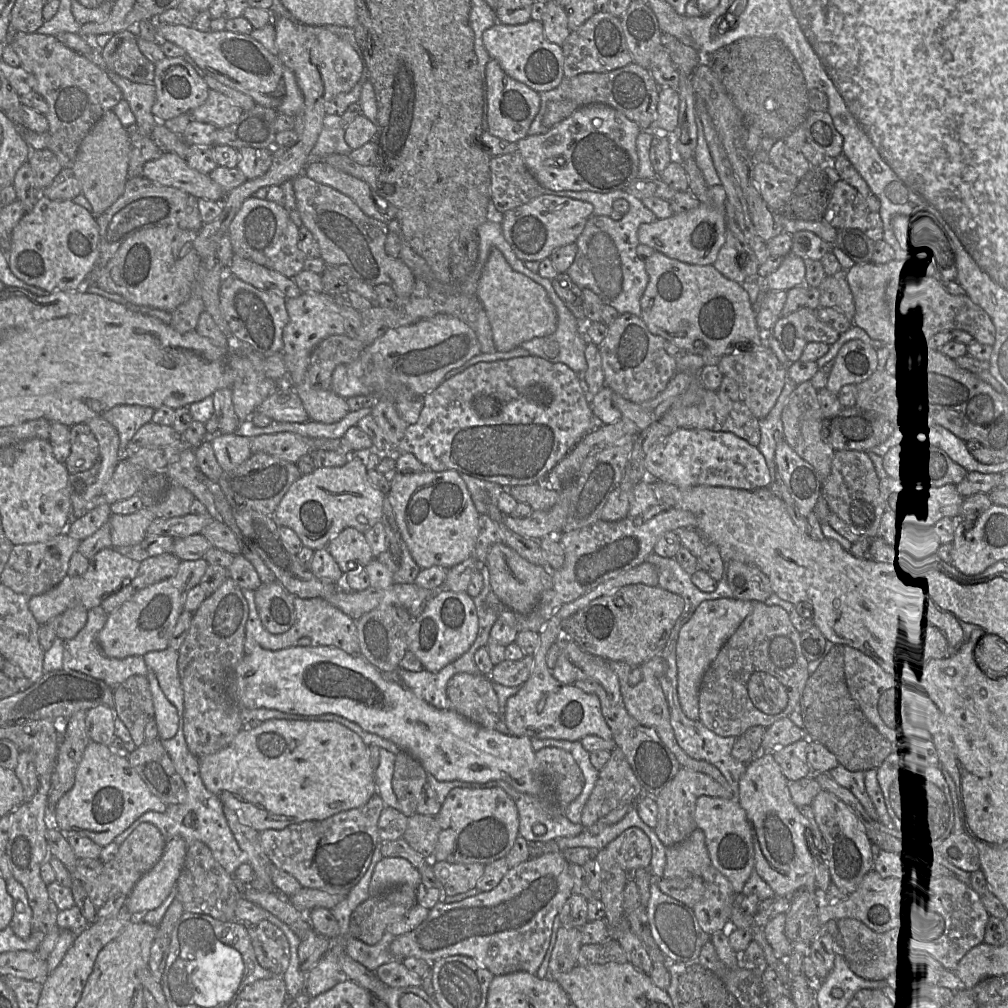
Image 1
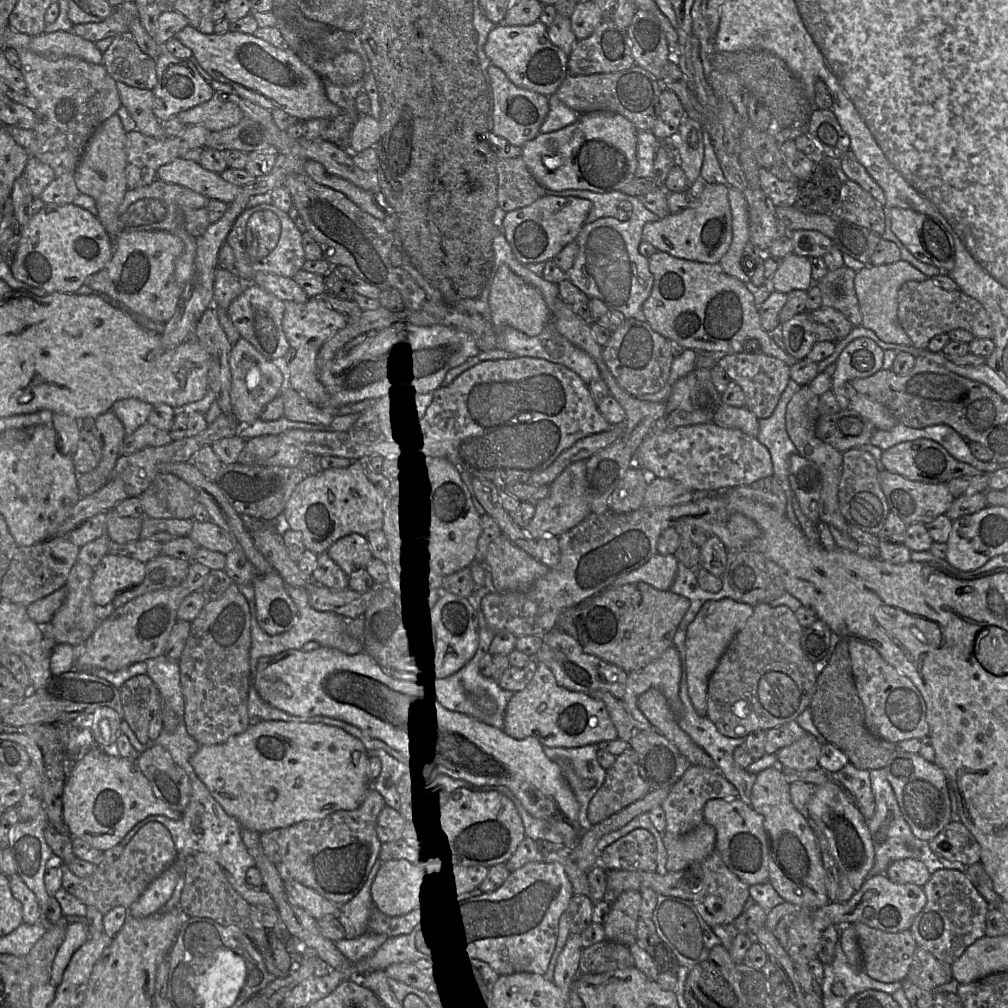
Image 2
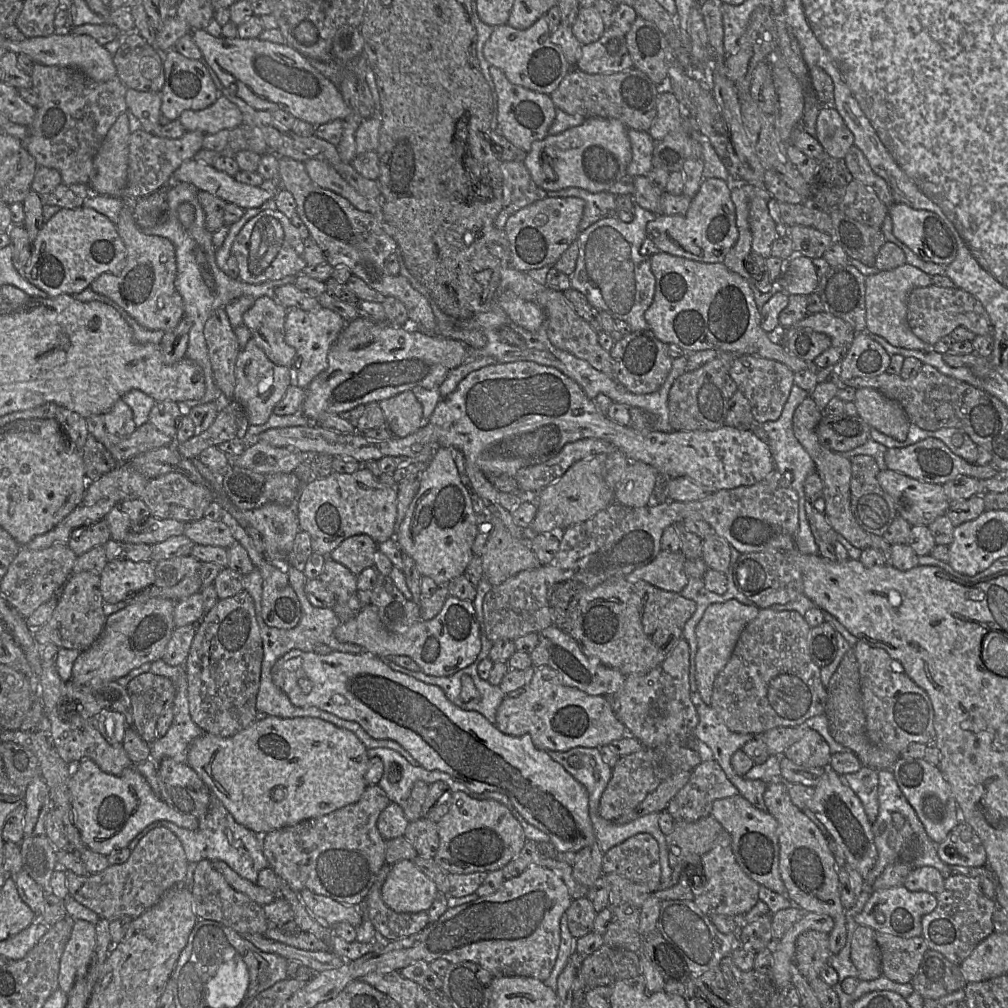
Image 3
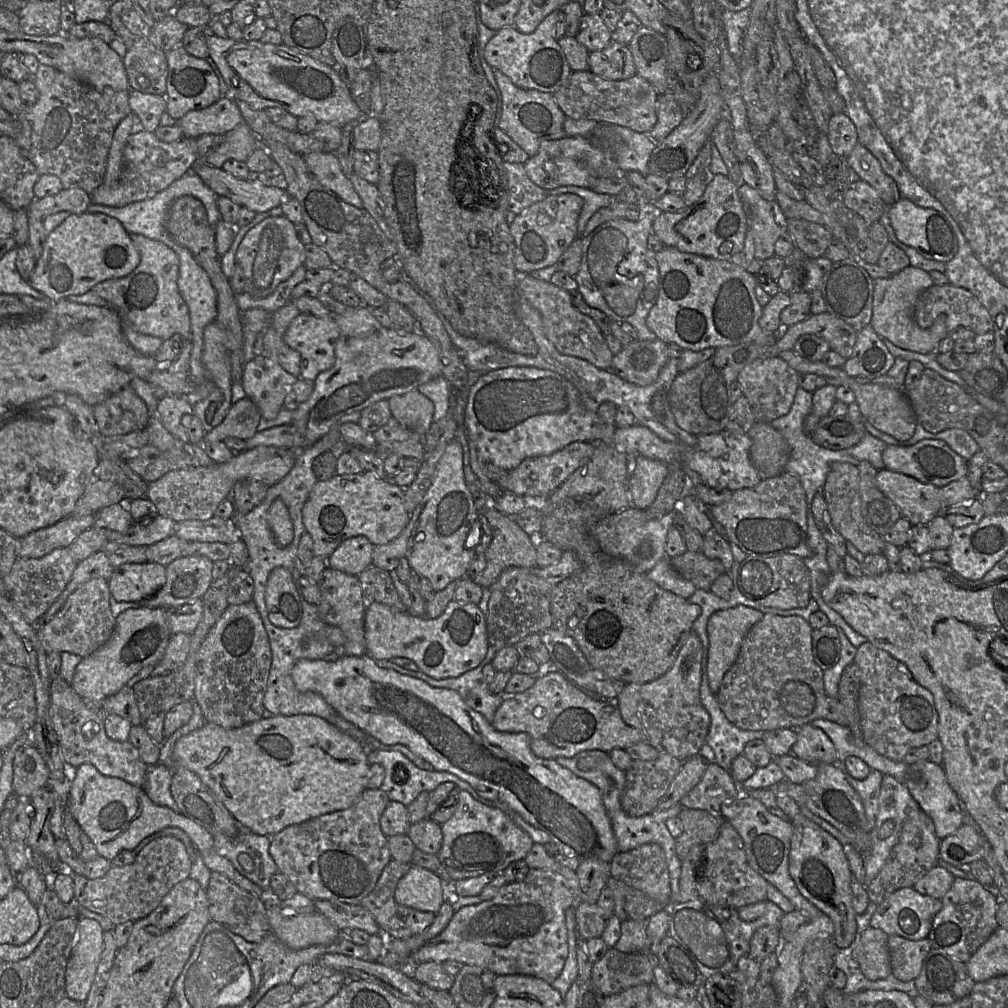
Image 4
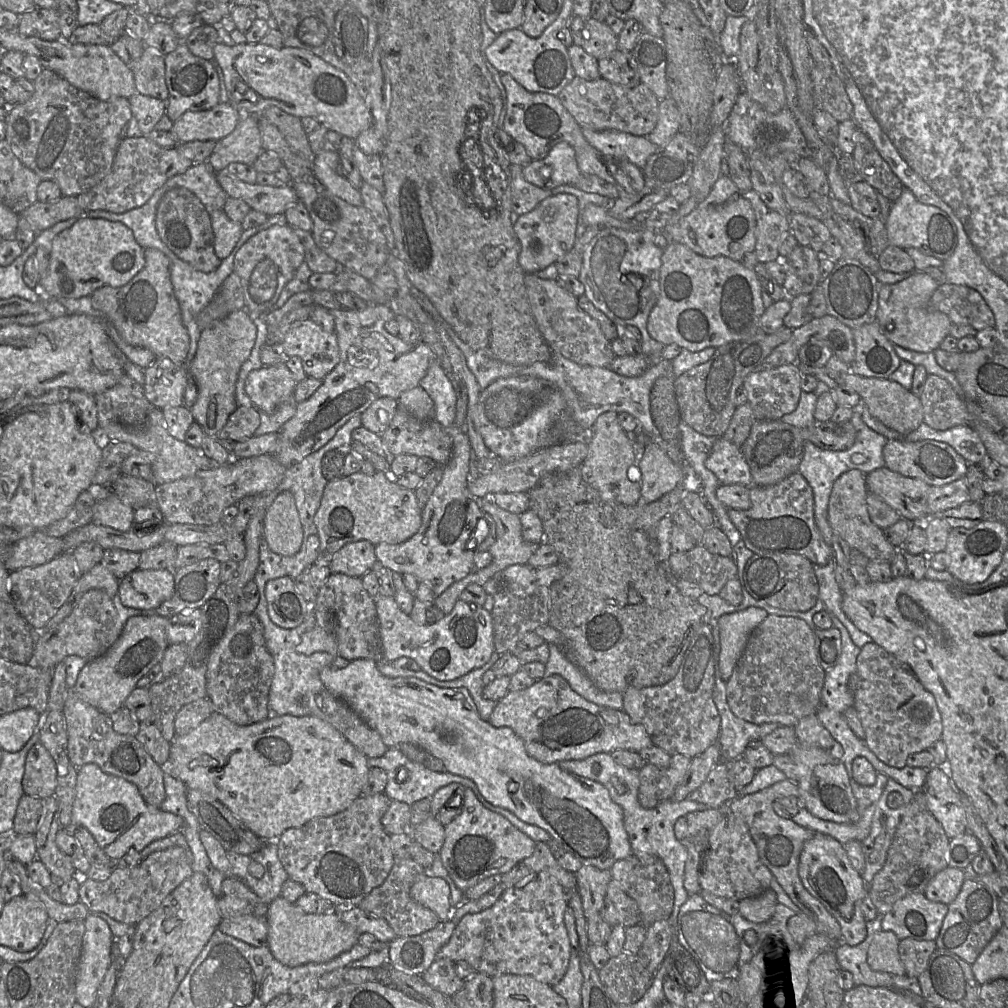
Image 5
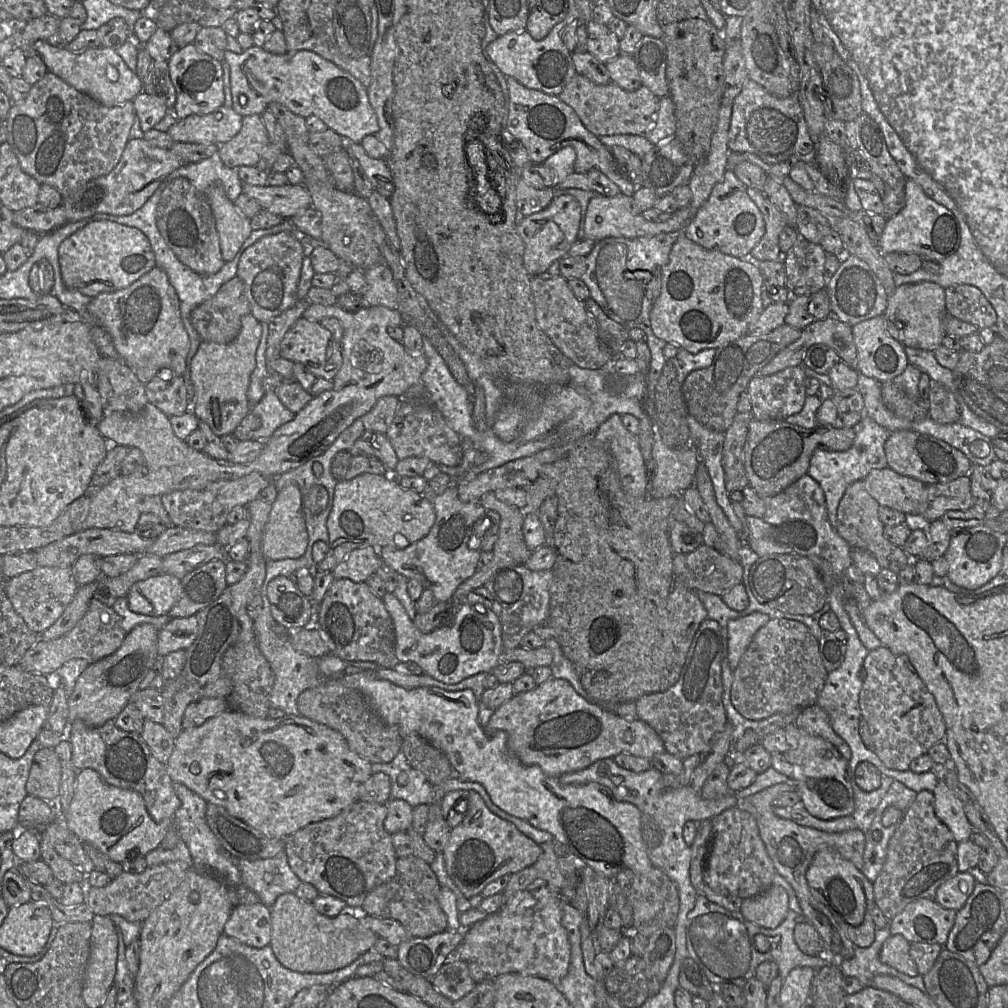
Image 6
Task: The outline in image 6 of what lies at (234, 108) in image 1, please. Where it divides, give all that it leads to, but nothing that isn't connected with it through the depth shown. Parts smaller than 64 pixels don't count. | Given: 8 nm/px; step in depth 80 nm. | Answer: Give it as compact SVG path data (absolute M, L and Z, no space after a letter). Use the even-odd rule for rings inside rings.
M222 105L209 114L193 114L178 120L167 133L175 143L221 145L238 134L242 119L232 107Z

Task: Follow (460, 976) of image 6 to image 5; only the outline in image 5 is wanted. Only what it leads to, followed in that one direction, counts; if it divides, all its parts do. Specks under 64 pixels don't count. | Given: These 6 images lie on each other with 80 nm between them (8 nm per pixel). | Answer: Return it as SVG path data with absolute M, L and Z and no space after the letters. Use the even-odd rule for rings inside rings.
M437 958L421 976L435 990L451 997L463 987L465 981L457 976L455 962L447 958Z

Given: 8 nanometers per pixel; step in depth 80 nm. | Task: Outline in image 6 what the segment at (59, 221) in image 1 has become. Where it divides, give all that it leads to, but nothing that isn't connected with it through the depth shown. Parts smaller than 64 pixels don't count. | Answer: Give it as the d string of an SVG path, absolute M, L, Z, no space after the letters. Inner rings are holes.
M108 220L91 221L63 240L58 249L58 257L64 285L91 298L101 292L114 292L127 288L156 266L149 239L141 230Z

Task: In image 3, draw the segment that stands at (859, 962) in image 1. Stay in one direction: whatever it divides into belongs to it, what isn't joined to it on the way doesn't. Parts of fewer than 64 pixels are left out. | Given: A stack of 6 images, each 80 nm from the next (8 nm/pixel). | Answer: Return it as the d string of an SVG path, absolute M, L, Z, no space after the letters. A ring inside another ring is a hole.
M879 931L875 938L881 953L882 975L897 983L910 983L929 949L924 938L902 938Z

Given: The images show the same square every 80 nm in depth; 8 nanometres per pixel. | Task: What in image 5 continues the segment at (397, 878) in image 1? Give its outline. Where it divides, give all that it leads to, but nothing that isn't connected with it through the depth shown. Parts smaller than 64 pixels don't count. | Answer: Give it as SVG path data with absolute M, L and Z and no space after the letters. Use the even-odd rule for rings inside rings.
M424 873L410 889L411 898L432 910L441 921L452 919L451 891L446 881Z

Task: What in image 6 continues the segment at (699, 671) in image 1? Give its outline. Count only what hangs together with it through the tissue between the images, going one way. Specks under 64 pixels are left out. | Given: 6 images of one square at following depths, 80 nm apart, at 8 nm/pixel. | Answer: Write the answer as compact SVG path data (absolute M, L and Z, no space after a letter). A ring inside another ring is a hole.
M753 612L728 621L727 660L732 671L738 666L740 658L746 651L755 633L770 619L771 617L765 613Z

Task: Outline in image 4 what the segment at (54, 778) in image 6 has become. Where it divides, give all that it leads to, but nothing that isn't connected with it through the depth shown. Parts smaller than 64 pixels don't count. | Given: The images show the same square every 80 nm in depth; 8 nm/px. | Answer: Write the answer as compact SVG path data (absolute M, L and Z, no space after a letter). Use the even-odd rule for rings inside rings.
M34 745L19 747L13 759L13 790L19 798L29 798L33 792L48 787L50 772Z

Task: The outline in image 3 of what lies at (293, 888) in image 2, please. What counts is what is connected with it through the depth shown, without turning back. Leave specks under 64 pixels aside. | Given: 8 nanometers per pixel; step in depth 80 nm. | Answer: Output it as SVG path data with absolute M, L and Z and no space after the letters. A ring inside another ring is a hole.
M307 889L301 890L298 894L308 911L331 928L341 922L357 927L363 920L358 907L341 904Z

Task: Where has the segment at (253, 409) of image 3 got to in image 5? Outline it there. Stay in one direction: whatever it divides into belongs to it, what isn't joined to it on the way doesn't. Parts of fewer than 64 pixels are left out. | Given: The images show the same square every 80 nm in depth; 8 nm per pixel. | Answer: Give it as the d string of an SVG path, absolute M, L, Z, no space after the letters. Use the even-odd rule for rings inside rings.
M284 362L251 371L245 381L245 392L258 411L272 414L293 394L298 382Z

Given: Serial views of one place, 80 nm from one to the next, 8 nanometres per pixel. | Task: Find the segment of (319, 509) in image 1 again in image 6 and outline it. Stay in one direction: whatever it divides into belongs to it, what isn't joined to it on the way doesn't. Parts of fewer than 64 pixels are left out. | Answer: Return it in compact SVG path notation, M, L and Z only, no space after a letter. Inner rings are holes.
M365 473L351 480L339 481L334 489L333 506L327 519L329 549L321 562L314 563L313 572L332 571L353 549L362 546L404 549L424 538L435 518L431 500L402 488L398 479L390 474Z

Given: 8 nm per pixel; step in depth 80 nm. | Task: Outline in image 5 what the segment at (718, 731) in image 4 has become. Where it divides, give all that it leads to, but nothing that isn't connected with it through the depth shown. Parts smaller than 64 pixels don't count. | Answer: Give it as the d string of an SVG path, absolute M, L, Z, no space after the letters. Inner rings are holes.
M717 670L713 700L719 712L721 726L717 743L721 750L722 761L732 762L742 757L749 742L761 740L780 725L777 723L753 724L736 717L726 699L726 681Z

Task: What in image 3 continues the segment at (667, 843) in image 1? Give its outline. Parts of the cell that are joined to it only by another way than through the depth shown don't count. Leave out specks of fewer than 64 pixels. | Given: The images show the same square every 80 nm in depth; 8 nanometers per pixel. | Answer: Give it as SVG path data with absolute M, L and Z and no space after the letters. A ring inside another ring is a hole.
M706 757L691 771L689 781L671 799L666 811L675 822L693 822L711 816L714 801L736 795L737 788L719 764Z

